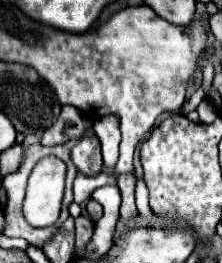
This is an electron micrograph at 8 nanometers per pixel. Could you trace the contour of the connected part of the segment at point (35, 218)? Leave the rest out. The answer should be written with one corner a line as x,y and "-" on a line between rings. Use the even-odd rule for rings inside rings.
56,156
42,158
30,178
23,201
24,217
36,228
54,225
62,205
66,164

